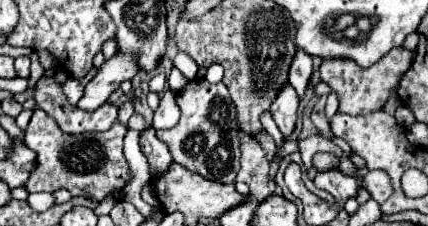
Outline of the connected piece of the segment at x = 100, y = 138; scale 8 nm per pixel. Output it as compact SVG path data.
M35 109L24 132L25 144L37 153L35 171L29 175L25 189L27 191L49 191L53 193L59 187L71 191L71 195L89 197L101 201L113 189L123 189L129 179L131 171L127 161L123 159L123 137L127 133L125 125L113 125L113 129L105 133L95 133L95 147L87 135L67 135L63 133L53 117L45 111Z

